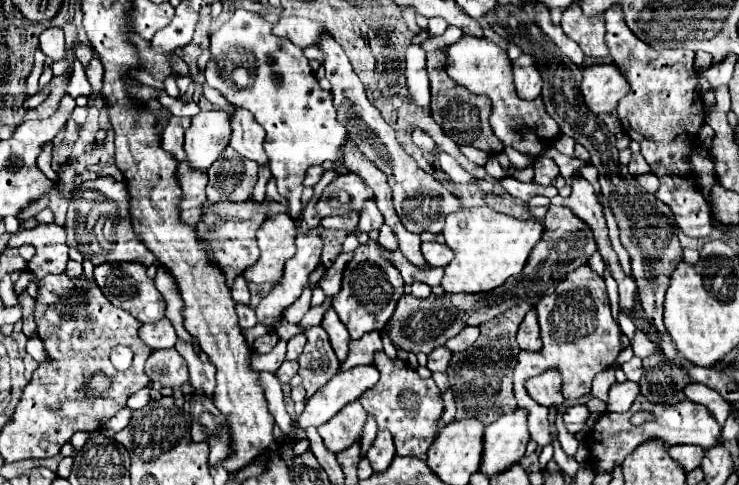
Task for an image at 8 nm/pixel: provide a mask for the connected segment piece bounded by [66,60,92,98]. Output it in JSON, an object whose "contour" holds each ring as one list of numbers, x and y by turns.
{"contour":[[74,60,74,68,72,68,72,82,70,82,70,86,66,88,66,92,70,94,70,96,90,96,90,92,92,92,92,88,90,82,88,82,88,78,86,78,86,74,84,74,84,66,80,64,80,60]]}

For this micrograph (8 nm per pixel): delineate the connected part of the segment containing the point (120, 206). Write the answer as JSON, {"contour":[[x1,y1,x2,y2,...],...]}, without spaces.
{"contour":[[112,176,86,180,72,192,64,228,68,232,68,244,80,250,84,258,88,256,94,266,100,262,142,262,144,266,150,266,156,260,156,256,134,232,126,184,114,180]]}

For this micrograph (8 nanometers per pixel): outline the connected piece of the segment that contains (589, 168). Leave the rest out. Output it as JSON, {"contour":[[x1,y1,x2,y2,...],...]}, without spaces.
{"contour":[[586,165,585,167,581,167,580,169,576,170,576,174,580,174,583,178,585,178,592,186,594,187,595,191,600,191,600,185,599,185,599,173,596,167,593,165]]}

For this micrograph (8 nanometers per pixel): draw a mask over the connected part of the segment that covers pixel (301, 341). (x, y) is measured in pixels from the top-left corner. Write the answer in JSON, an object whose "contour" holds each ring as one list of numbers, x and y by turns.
{"contour":[[296,334,288,340,288,352,286,352,286,358,288,360,298,360,298,356,302,354,304,350,304,344,306,344,306,336,304,334]]}

